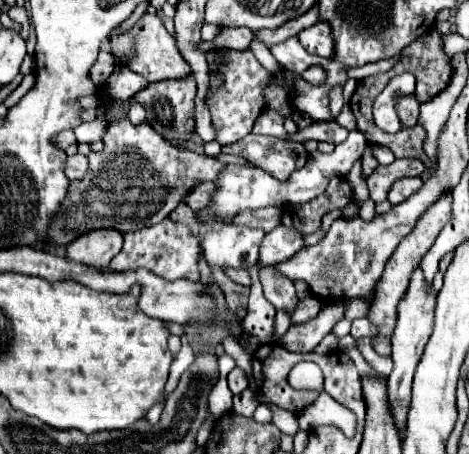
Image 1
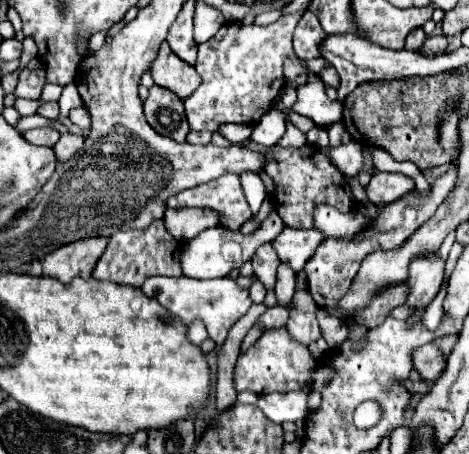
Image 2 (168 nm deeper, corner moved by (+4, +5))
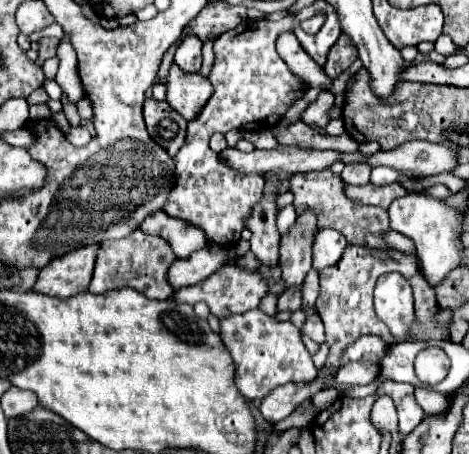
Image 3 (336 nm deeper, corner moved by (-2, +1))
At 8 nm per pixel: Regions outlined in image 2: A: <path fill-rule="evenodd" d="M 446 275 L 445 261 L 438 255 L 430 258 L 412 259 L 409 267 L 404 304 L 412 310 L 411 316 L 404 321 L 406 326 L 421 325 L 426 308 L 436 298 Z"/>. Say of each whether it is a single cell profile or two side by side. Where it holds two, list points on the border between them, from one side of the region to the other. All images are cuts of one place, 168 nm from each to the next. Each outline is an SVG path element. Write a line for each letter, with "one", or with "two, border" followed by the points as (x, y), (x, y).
A: one

